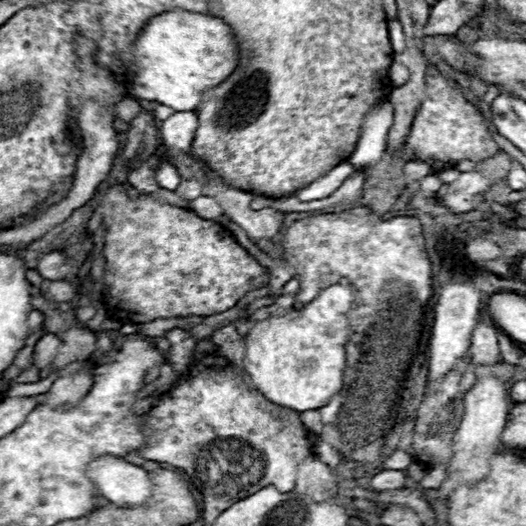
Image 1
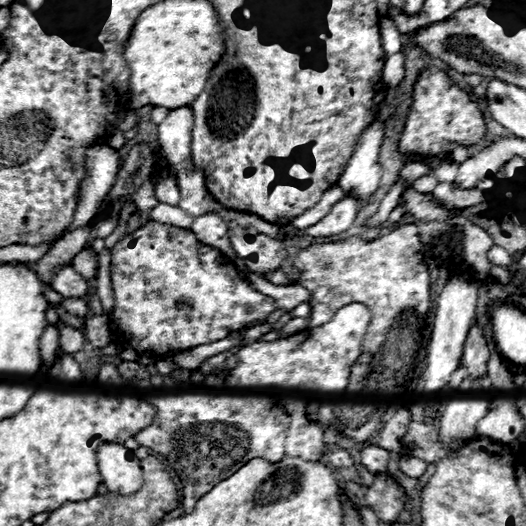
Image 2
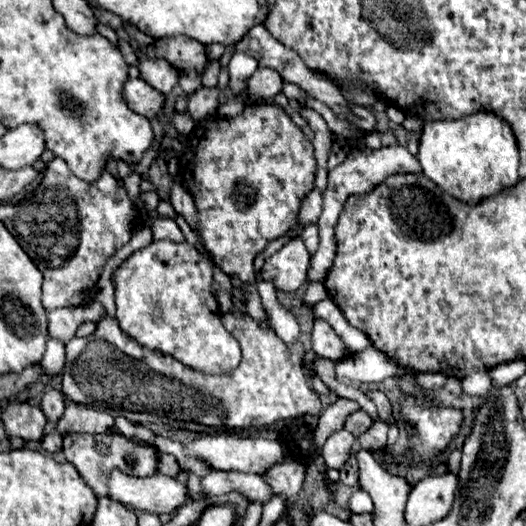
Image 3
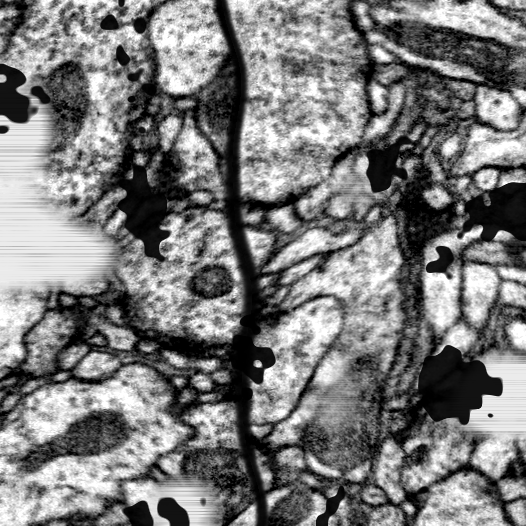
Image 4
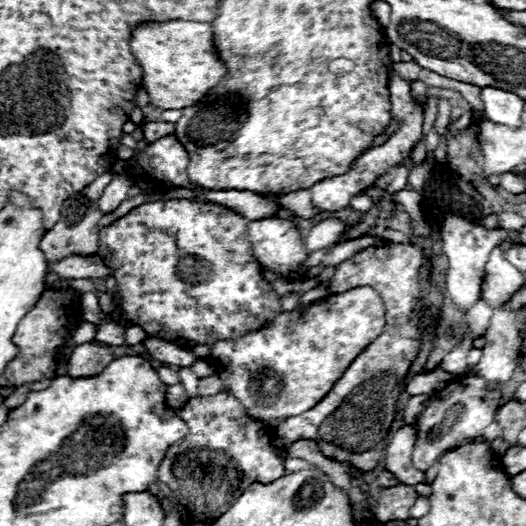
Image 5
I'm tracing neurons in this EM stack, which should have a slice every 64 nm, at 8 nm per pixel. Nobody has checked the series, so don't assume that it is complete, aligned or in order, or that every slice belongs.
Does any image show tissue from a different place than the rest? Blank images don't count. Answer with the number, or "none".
none

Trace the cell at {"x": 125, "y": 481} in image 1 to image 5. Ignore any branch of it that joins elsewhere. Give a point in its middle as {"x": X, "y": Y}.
{"x": 143, "y": 517}

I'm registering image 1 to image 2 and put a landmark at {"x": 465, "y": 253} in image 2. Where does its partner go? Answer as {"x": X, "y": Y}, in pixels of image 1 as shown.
{"x": 467, "y": 251}

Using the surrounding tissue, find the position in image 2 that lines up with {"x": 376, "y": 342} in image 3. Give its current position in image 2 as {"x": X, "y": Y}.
{"x": 338, "y": 177}

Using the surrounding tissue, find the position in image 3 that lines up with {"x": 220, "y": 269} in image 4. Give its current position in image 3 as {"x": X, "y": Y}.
{"x": 259, "y": 204}

